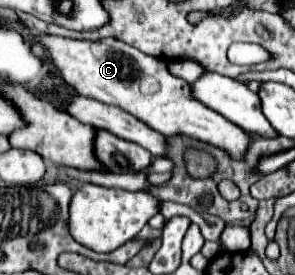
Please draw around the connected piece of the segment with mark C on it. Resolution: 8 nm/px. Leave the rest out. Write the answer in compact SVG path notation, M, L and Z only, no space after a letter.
M34 33L34 41L46 49L56 73L84 97L122 107L124 111L164 135L182 133L206 141L214 147L222 147L234 159L242 159L244 151L250 145L250 137L238 125L228 123L228 119L224 119L220 113L208 109L206 105L200 105L200 101L190 95L190 85L170 75L166 61L162 59L146 55L136 47L110 37L100 41L84 41Z

